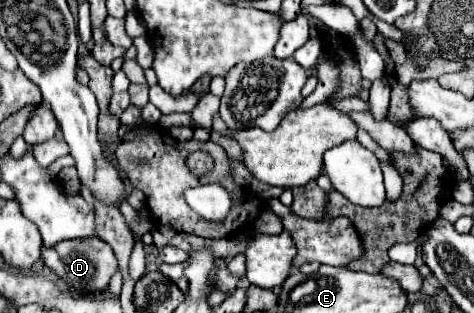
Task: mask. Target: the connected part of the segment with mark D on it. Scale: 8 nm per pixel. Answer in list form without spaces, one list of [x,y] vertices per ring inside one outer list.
[[[93,237],[93,239],[71,239],[61,241],[51,249],[43,247],[43,257],[47,267],[75,293],[79,295],[91,295],[91,293],[103,293],[109,285],[109,279],[117,271],[117,259],[109,243]]]

